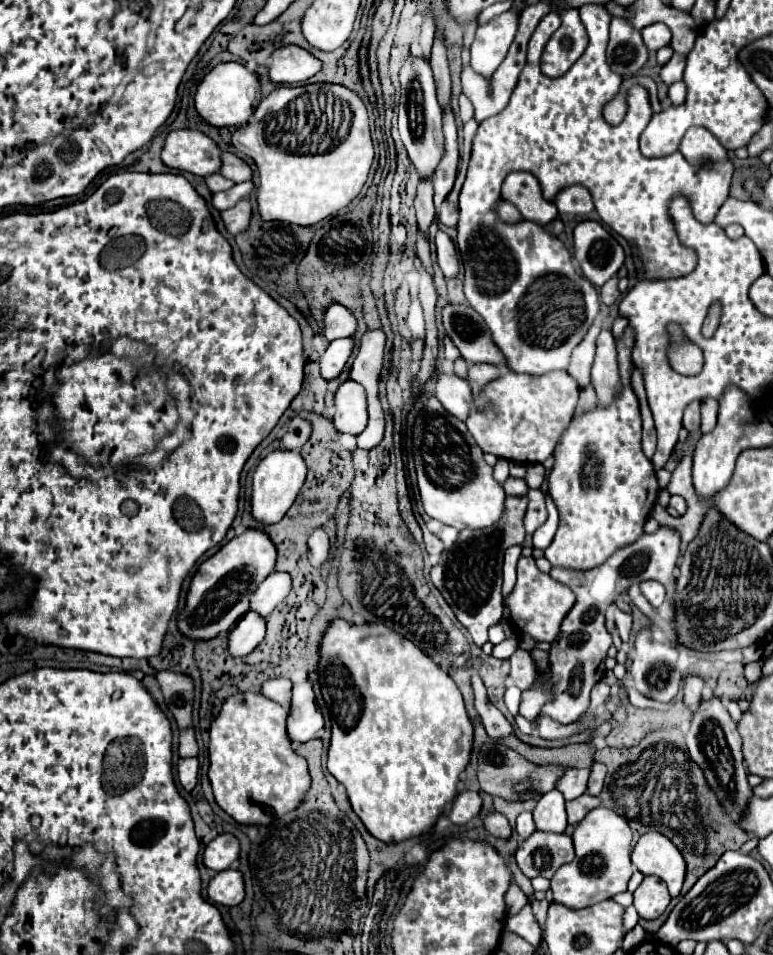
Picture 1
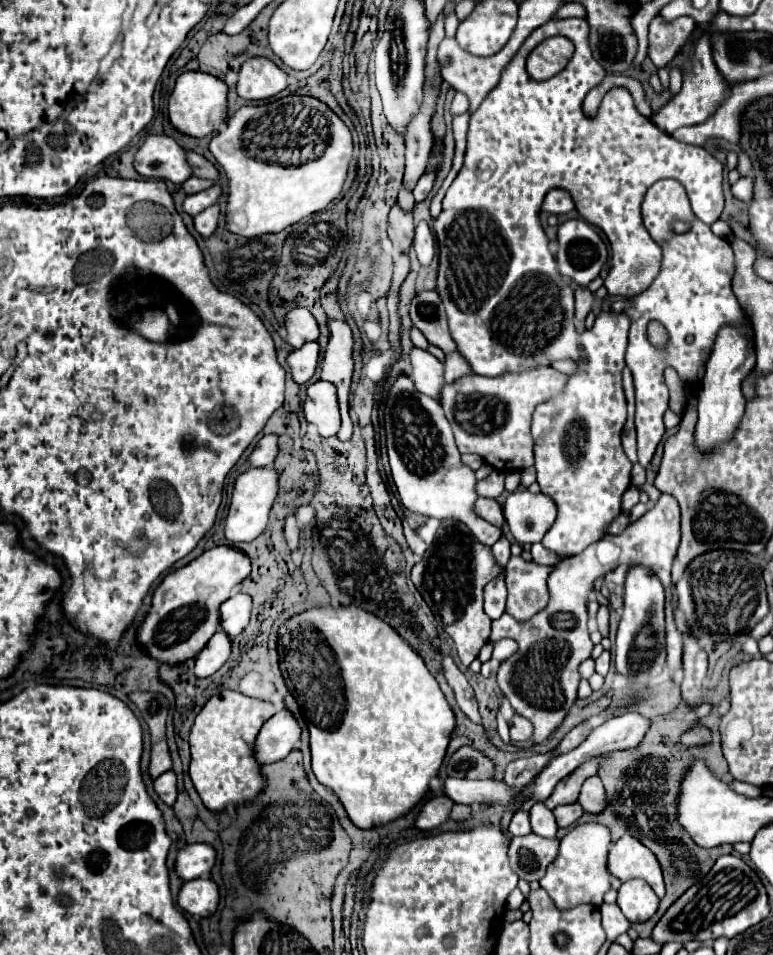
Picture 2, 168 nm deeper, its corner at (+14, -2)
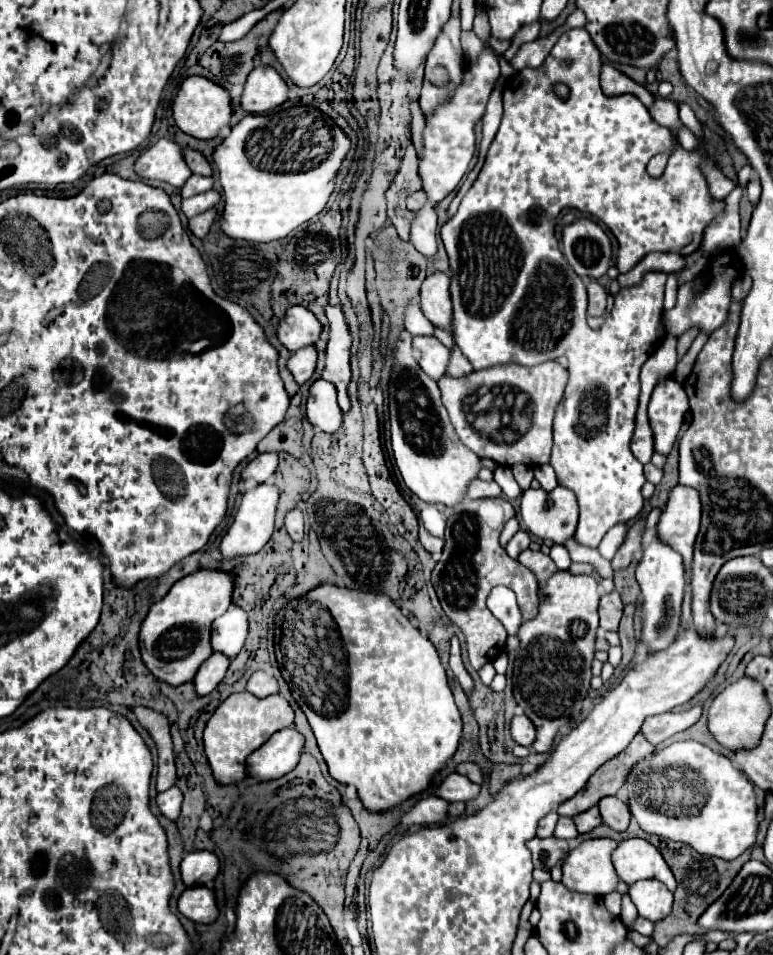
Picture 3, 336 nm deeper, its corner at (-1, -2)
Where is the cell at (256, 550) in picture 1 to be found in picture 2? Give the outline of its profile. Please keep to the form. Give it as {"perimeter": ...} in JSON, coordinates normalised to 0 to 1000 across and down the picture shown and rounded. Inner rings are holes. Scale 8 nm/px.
{"perimeter":[[[279,572],[238,595],[220,599],[199,618],[197,637],[176,662],[179,674],[191,687],[217,697],[230,697],[254,689],[282,660],[285,630],[292,630],[303,620],[308,620],[310,609],[323,601],[323,595],[323,586],[313,576]]]}

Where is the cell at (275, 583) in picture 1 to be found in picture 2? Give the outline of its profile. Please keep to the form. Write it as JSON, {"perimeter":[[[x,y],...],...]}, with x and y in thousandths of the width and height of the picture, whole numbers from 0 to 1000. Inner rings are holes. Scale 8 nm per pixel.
{"perimeter":[[[303,622],[285,635],[285,658],[298,666],[305,668],[321,653],[326,639],[326,626],[321,622]]]}

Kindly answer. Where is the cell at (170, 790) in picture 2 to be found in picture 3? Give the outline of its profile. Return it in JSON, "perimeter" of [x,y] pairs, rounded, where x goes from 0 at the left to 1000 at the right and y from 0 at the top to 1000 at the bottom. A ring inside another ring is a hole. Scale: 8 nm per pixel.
{"perimeter":[[[221,823],[219,827],[203,831],[203,844],[206,844],[206,848],[216,857],[221,857],[221,859],[232,857],[234,842],[237,842],[237,829],[232,827],[232,823]]]}

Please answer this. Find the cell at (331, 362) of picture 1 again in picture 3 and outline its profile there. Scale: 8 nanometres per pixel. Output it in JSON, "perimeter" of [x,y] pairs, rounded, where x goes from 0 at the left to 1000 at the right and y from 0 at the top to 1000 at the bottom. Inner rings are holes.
{"perimeter":[[[397,362],[392,366],[379,369],[376,375],[371,377],[371,383],[379,390],[382,398],[387,400],[387,404],[395,402],[405,394],[408,383],[410,383],[410,366],[408,366],[408,362]]]}

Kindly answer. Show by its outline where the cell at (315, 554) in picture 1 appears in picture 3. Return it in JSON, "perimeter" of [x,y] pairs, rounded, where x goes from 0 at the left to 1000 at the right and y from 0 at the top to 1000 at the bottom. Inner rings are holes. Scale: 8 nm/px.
{"perimeter":[[[379,532],[371,540],[369,540],[369,553],[374,557],[374,561],[387,568],[392,565],[392,536],[387,532]]]}

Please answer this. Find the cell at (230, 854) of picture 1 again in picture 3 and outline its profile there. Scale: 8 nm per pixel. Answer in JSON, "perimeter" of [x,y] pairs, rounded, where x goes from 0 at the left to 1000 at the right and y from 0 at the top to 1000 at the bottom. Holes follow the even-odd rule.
{"perimeter":[[[270,890],[245,892],[234,901],[234,919],[239,928],[265,928],[283,915],[283,898]]]}

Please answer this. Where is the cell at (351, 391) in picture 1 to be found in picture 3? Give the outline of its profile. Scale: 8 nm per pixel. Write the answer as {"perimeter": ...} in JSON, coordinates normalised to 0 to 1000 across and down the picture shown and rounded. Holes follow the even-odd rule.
{"perimeter":[[[410,398],[402,404],[397,419],[397,438],[408,450],[436,452],[444,444],[444,431],[436,423],[436,406],[423,398]]]}

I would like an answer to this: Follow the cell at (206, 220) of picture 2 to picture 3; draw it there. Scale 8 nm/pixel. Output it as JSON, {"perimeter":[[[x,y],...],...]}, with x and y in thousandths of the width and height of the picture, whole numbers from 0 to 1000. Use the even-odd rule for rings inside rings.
{"perimeter":[[[268,220],[252,228],[245,230],[245,241],[255,247],[255,249],[265,249],[278,232],[278,226],[281,226],[281,220]]]}

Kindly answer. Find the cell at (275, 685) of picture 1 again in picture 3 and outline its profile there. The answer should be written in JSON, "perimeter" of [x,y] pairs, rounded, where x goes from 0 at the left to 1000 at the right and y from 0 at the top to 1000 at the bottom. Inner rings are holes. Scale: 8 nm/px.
{"perimeter":[[[327,704],[322,714],[320,714],[320,723],[325,727],[330,727],[332,731],[343,731],[343,729],[351,729],[351,727],[358,727],[361,725],[361,716],[356,712],[353,706],[345,706],[345,704]]]}

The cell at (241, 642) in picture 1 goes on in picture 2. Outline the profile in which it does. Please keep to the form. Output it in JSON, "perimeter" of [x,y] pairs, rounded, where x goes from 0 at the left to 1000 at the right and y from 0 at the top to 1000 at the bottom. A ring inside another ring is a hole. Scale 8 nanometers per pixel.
{"perimeter":[[[282,660],[272,672],[264,676],[264,681],[254,687],[254,697],[251,697],[251,706],[254,710],[269,710],[272,706],[277,706],[298,687],[298,668]]]}

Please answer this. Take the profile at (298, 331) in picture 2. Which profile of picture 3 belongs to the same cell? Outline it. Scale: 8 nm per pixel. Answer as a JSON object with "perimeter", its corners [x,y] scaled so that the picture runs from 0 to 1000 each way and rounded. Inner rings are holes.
{"perimeter":[[[379,320],[371,325],[369,335],[358,341],[358,354],[376,366],[384,369],[395,362],[402,362],[413,356],[418,341],[408,329],[392,320]]]}

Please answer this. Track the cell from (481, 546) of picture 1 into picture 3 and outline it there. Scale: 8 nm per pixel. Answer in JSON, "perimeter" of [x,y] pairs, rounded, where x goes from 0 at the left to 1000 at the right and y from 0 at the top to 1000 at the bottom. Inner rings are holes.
{"perimeter":[[[625,521],[625,524],[602,524],[594,530],[583,532],[578,542],[578,555],[576,555],[576,574],[571,586],[563,591],[558,609],[568,624],[568,630],[581,645],[586,653],[596,658],[604,670],[604,683],[607,693],[614,702],[627,697],[630,693],[638,693],[640,687],[646,687],[653,679],[656,660],[653,655],[635,643],[627,628],[633,620],[651,612],[658,614],[669,626],[671,637],[677,641],[679,649],[692,647],[697,637],[695,626],[695,609],[692,603],[687,603],[687,597],[682,597],[674,588],[664,586],[653,574],[646,570],[646,559],[658,542],[666,540],[664,530],[653,521]]]}

